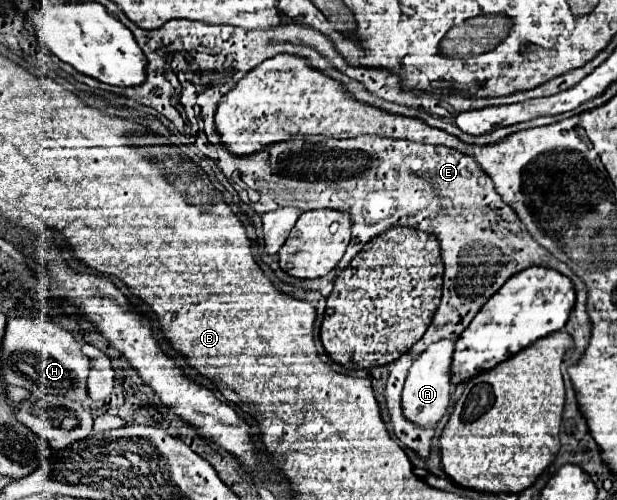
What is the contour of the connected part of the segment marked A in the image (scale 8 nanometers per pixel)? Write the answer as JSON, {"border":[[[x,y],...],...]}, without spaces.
{"border":[[[437,341],[427,351],[423,351],[411,365],[409,375],[405,379],[403,387],[403,415],[407,421],[419,425],[419,427],[433,427],[437,425],[443,415],[447,413],[449,401],[451,401],[451,383],[449,383],[449,367],[451,367],[451,353],[453,353],[455,341]]]}

